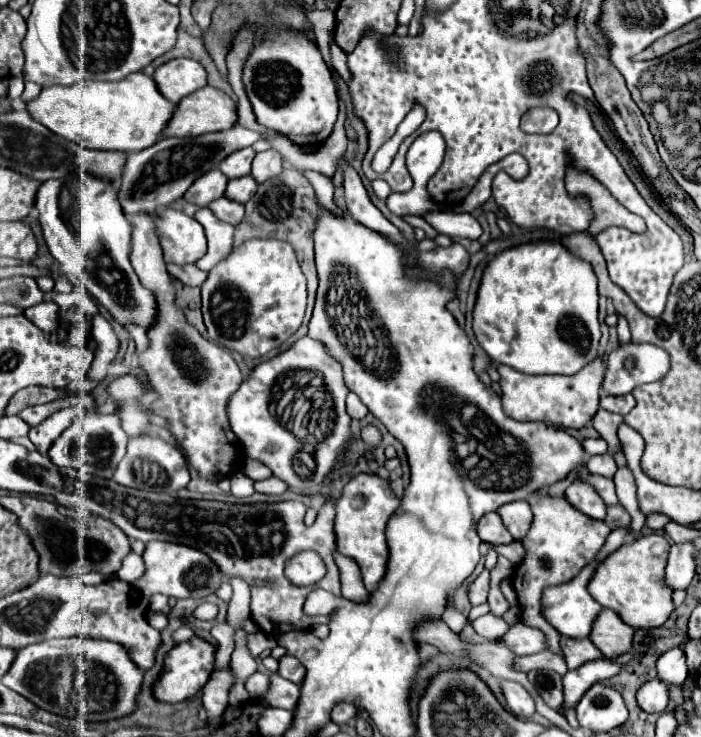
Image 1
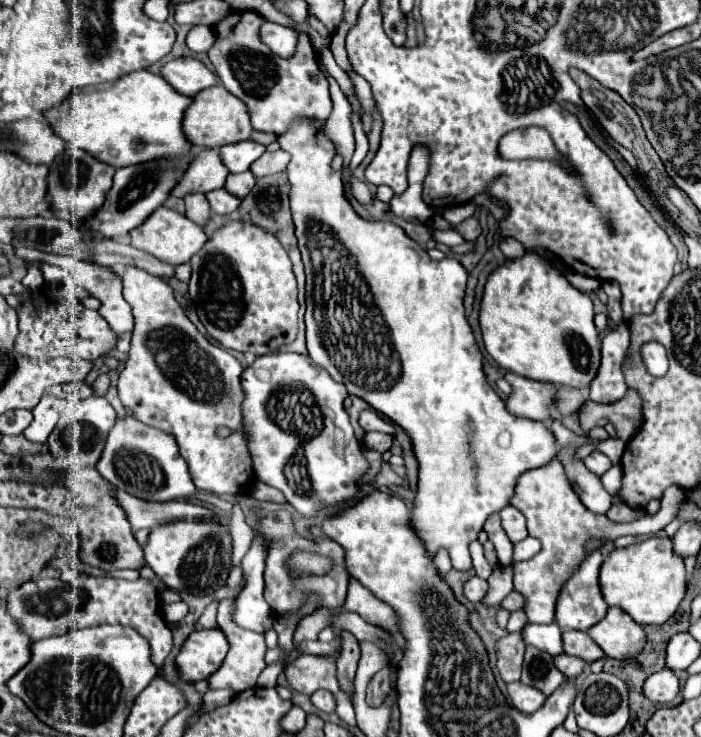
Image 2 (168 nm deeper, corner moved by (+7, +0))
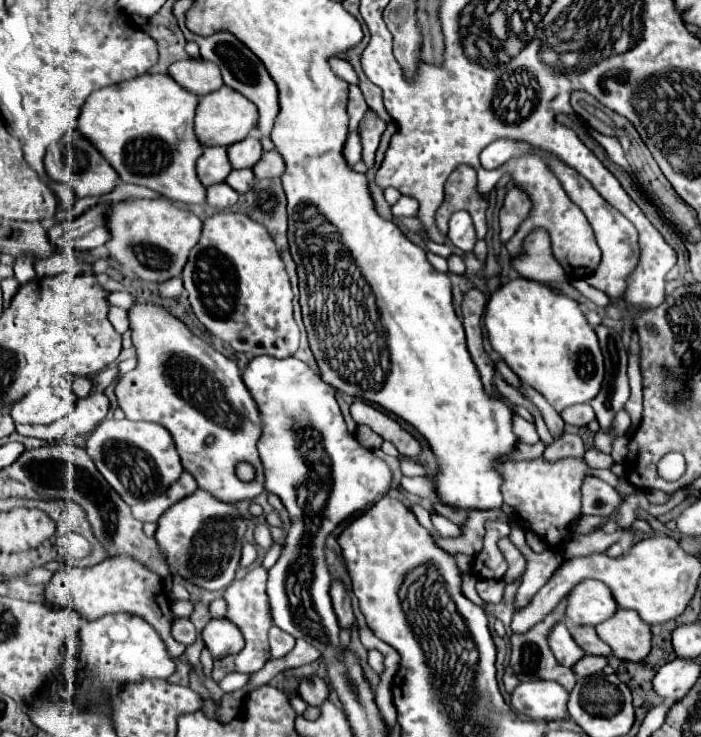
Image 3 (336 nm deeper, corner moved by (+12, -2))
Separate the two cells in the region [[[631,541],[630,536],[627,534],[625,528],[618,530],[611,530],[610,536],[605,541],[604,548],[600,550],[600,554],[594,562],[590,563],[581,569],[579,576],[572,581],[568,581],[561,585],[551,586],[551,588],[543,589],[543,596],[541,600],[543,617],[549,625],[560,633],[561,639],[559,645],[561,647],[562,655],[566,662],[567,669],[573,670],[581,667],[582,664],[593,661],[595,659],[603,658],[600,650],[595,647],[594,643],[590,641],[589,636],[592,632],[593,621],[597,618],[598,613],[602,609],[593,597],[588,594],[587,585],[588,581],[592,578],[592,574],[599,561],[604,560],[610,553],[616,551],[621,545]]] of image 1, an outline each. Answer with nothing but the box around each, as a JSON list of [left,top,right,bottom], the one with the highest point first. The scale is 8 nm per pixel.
[[541,528,631,639],[559,636,603,670]]

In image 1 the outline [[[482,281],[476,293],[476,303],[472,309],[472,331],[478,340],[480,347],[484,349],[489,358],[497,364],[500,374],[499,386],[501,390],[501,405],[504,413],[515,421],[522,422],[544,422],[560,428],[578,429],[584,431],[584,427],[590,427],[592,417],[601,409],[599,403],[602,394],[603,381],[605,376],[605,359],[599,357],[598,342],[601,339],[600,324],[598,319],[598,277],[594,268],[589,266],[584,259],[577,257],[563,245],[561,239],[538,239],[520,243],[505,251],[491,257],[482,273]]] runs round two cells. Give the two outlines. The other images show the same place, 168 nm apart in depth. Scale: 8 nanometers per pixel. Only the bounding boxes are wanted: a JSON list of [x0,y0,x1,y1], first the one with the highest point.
[[472,239,599,375],[497,357,605,431]]

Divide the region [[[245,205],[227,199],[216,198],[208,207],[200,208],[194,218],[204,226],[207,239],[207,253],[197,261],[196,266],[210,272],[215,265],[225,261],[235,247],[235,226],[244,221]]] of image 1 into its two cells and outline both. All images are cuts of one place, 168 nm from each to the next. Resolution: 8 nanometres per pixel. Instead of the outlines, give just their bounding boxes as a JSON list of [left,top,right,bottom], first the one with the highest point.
[[208,196,246,226],[194,207,235,272]]

